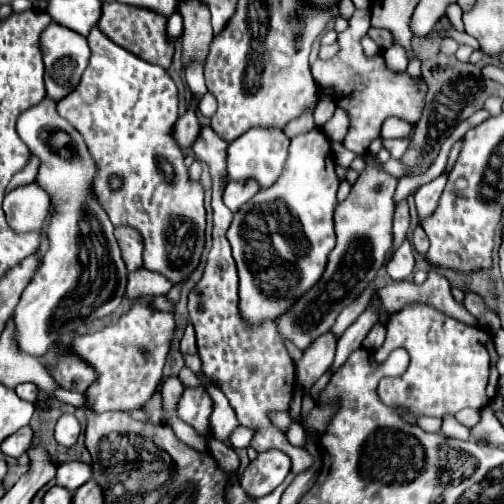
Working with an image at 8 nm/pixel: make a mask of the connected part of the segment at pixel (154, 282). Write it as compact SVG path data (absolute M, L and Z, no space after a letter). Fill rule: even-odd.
M137 271L137 273L129 273L127 277L127 291L125 291L125 299L135 301L137 297L155 297L155 295L167 295L169 289L173 287L173 281L169 281L167 277L163 277L161 273L153 273L153 271Z

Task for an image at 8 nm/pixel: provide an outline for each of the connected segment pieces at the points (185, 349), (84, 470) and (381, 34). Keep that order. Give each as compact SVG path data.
M187 325L185 329L185 335L181 339L181 355L193 355L197 353L197 345L195 345L195 331L193 331L193 325Z
M71 461L57 467L57 485L69 489L71 493L75 493L75 489L79 489L89 479L91 479L91 467L87 463Z
M369 29L369 37L379 45L379 49L389 49L393 45L393 35L389 29Z

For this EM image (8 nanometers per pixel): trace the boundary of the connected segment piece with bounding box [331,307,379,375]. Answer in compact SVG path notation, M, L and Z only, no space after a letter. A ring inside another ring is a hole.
M373 307L365 309L357 321L353 325L349 325L349 329L339 337L339 343L337 343L337 353L335 353L335 361L331 365L331 375L347 361L347 357L361 347L365 335L369 333L369 329L373 327L373 323L377 323L377 311Z

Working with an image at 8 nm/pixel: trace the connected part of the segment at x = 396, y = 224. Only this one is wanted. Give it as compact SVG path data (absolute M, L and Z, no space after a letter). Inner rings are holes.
M401 201L393 215L393 251L397 251L405 241L407 227L409 227L409 207L407 201Z

